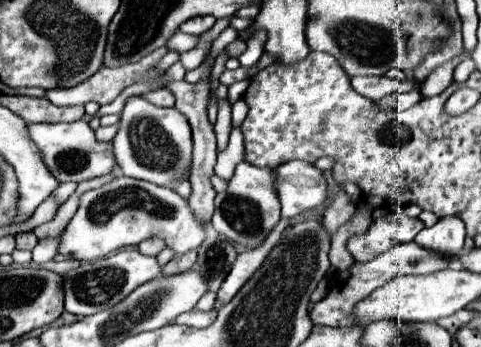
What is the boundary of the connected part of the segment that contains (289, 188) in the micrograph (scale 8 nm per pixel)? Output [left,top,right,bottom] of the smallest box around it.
[276,161,326,217]

